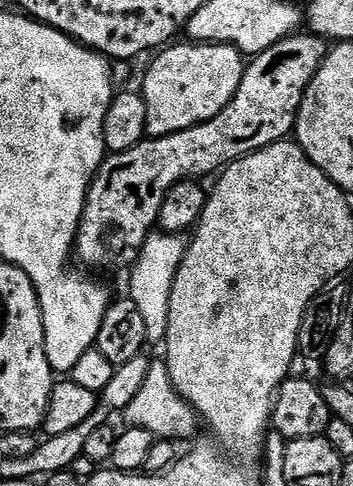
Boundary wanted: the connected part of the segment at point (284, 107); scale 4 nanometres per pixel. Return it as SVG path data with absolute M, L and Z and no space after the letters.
M297 32L283 38L278 44L266 48L266 52L255 55L245 65L244 75L238 84L238 92L226 104L226 108L218 112L218 116L186 128L182 132L174 132L161 138L145 137L144 141L121 154L109 153L88 189L80 231L76 233L75 257L81 258L86 265L93 266L96 270L127 271L131 268L140 254L140 246L147 240L149 234L153 233L158 223L162 200L166 200L166 192L170 192L174 184L203 179L203 174L215 175L237 158L245 158L255 150L285 141L295 131L296 117L306 88L310 88L318 68L328 56L329 49L329 43L325 39L311 32Z

